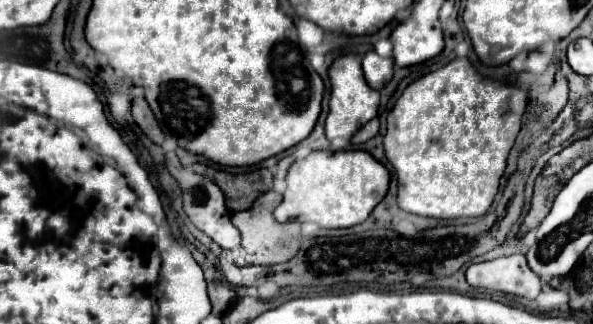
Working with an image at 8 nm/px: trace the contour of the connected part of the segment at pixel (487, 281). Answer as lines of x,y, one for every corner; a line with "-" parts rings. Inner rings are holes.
523,254
473,264
467,268
467,282
475,288
501,290
525,298
537,298
541,292
539,276
527,266

